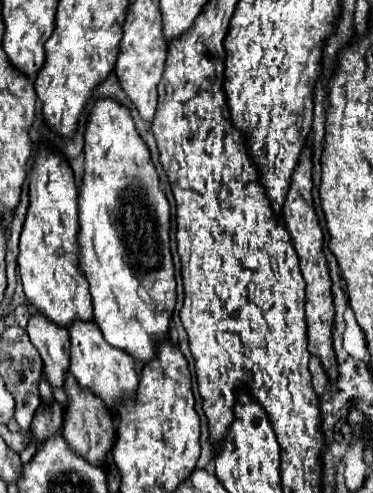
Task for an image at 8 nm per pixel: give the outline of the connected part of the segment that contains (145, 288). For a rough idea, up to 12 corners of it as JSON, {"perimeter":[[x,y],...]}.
{"perimeter":[[130,110],[84,130],[78,268],[150,362],[176,302],[170,204]]}

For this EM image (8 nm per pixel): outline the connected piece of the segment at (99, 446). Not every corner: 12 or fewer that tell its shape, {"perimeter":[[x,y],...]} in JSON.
{"perimeter":[[66,374],[66,442],[104,464],[114,424],[102,398]]}

